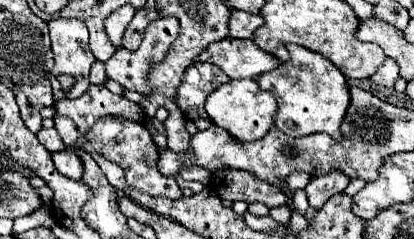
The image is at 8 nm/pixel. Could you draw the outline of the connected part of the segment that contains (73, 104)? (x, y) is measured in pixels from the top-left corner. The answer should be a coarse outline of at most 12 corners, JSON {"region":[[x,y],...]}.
{"region":[[90,86],[76,100],[56,102],[82,136],[112,114],[144,122],[140,104]]}

